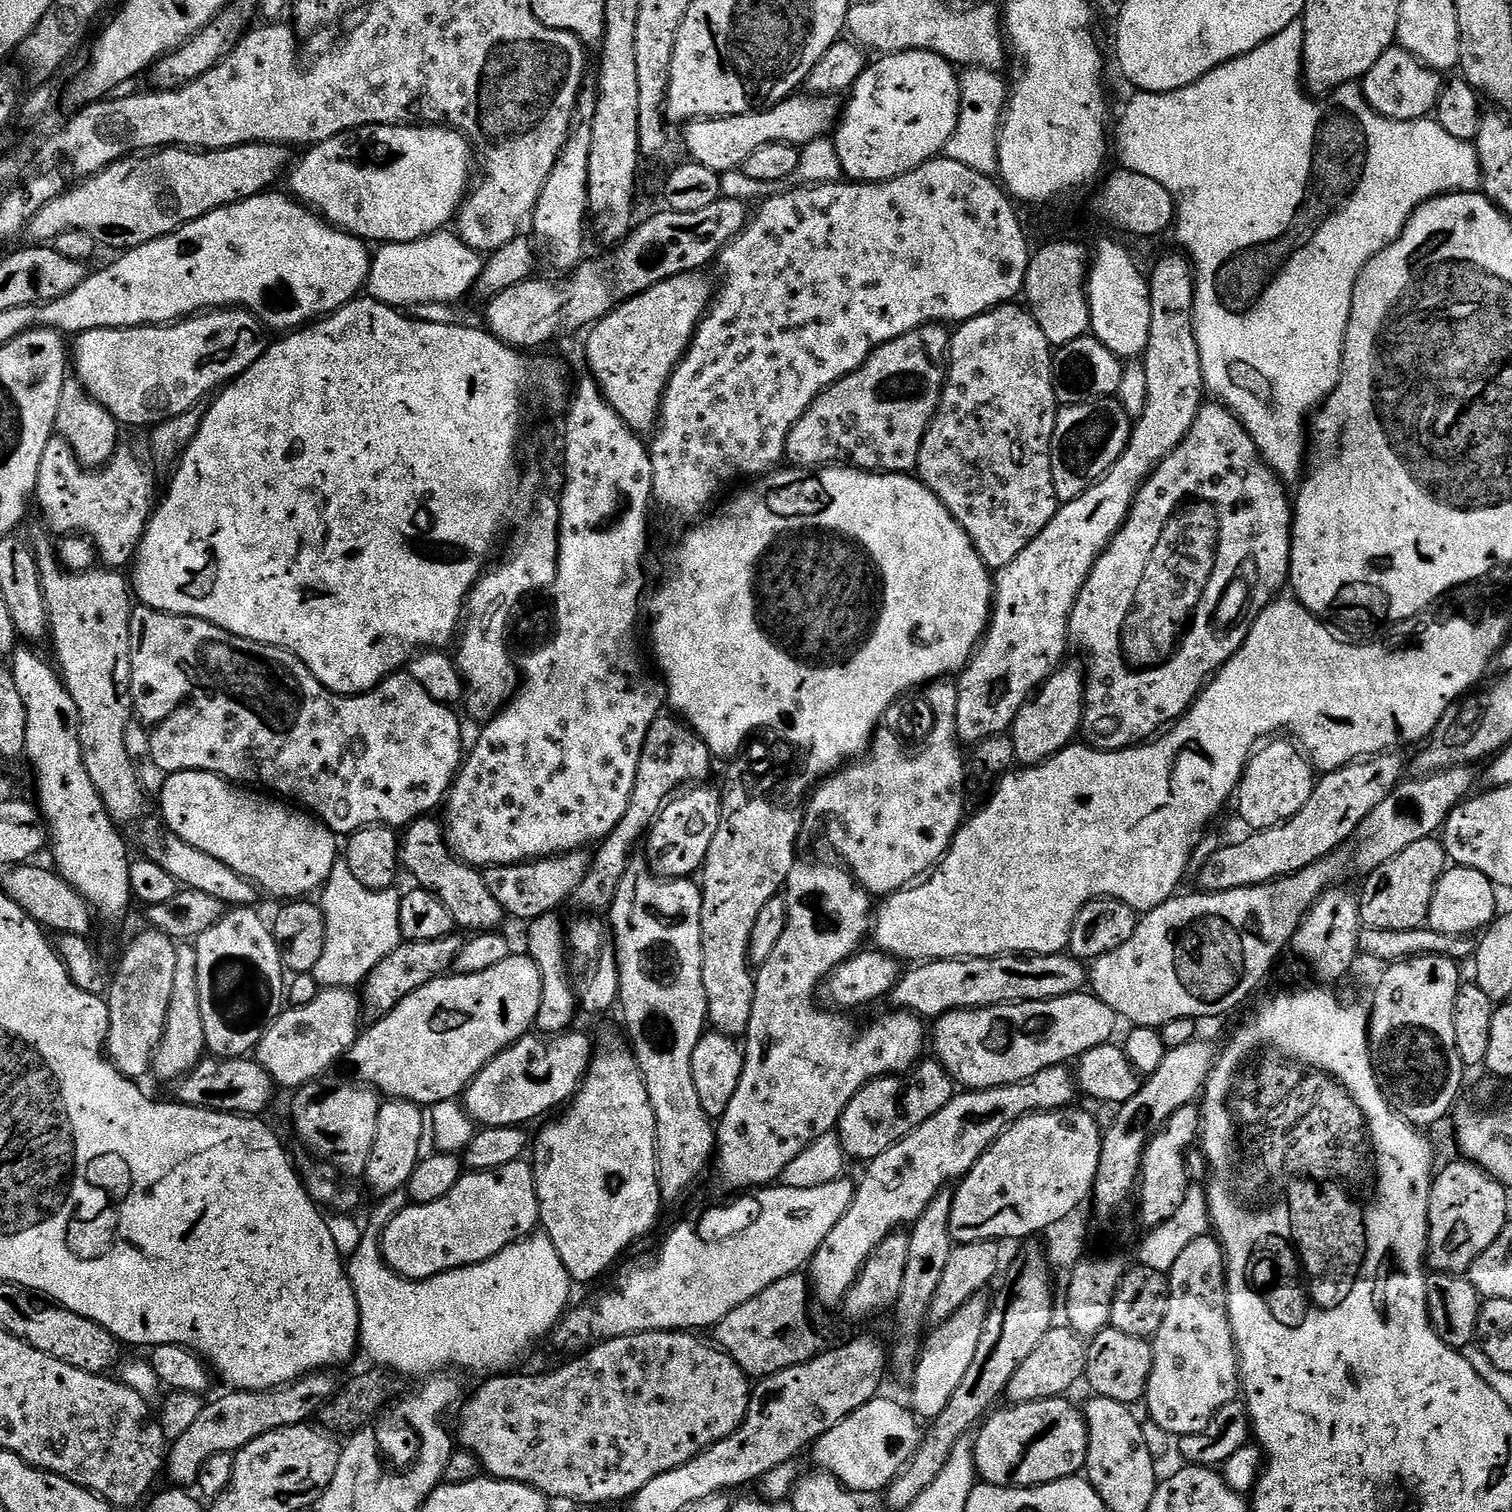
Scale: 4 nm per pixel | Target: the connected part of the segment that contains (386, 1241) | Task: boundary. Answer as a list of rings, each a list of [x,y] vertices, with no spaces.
[[[518,1159],[493,1172],[469,1171],[460,1177],[460,1181],[454,1186],[454,1190],[450,1190],[450,1194],[446,1194],[446,1198],[438,1198],[438,1202],[429,1204],[412,1204],[402,1209],[382,1229],[384,1263],[406,1280],[425,1280],[455,1268],[486,1262],[494,1258],[494,1254],[506,1250],[506,1246],[533,1235],[540,1222],[536,1173],[531,1163],[524,1163],[523,1159]]]

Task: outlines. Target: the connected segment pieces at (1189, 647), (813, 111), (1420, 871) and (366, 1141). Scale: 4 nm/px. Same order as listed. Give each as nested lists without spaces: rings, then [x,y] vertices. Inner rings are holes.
[[[1208,402],[1201,407],[1196,421],[1190,426],[1184,440],[1140,485],[1126,522],[1120,527],[1115,538],[1108,543],[1108,549],[1094,562],[1068,619],[1071,643],[1075,647],[1077,644],[1088,659],[1084,689],[1084,720],[1079,730],[1079,735],[1087,747],[1102,752],[1118,752],[1121,748],[1131,748],[1155,737],[1161,730],[1167,729],[1169,725],[1179,720],[1192,707],[1192,703],[1196,701],[1196,697],[1200,695],[1209,679],[1215,676],[1220,671],[1220,667],[1240,649],[1260,611],[1277,599],[1283,593],[1280,592],[1283,588],[1285,591],[1289,583],[1294,508],[1290,503],[1290,496],[1284,493],[1283,487],[1285,488],[1285,485],[1280,477],[1260,457],[1260,451],[1254,446],[1240,419],[1219,402]],[[1220,536],[1234,536],[1234,538],[1224,540],[1226,542],[1224,556],[1220,564],[1216,564],[1218,558],[1212,554],[1212,544],[1220,544]]]
[[[793,94],[786,100],[763,108],[760,112],[747,112],[737,116],[719,116],[713,120],[690,120],[683,125],[684,148],[691,159],[710,170],[727,174],[739,169],[762,146],[795,144],[803,146],[825,139],[835,129],[841,115],[842,104],[835,95],[814,96]]]
[[[1436,838],[1414,842],[1414,846],[1406,846],[1402,854],[1394,854],[1390,862],[1382,862],[1382,866],[1367,873],[1364,893],[1359,893],[1361,925],[1387,932],[1425,927],[1432,892],[1449,864],[1443,843]]]
[[[313,1082],[295,1089],[292,1100],[292,1128],[304,1148],[312,1156],[325,1160],[332,1168],[337,1168],[344,1176],[363,1177],[366,1166],[370,1162],[370,1150],[374,1150],[374,1134],[378,1134],[378,1110],[382,1100],[371,1087],[363,1083],[356,1084],[324,1084]]]

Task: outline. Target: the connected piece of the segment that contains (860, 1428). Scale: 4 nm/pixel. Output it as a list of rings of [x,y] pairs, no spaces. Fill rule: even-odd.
[[[884,1394],[877,1395],[875,1400],[866,1402],[866,1406],[858,1406],[854,1414],[842,1418],[834,1430],[826,1430],[817,1438],[816,1443],[811,1445],[812,1460],[821,1472],[829,1472],[835,1480],[840,1481],[850,1492],[863,1494],[863,1492],[883,1493],[891,1484],[892,1479],[905,1468],[910,1458],[918,1450],[922,1439],[922,1424],[912,1411],[911,1407],[899,1404],[896,1400],[887,1400]]]

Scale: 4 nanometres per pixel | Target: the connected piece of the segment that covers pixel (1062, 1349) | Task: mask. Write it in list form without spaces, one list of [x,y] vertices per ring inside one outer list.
[[[1065,1325],[1053,1326],[1045,1338],[1038,1342],[1034,1352],[1022,1362],[1007,1384],[1005,1399],[1011,1404],[1057,1399],[1085,1377],[1088,1368],[1088,1351],[1085,1339]]]

